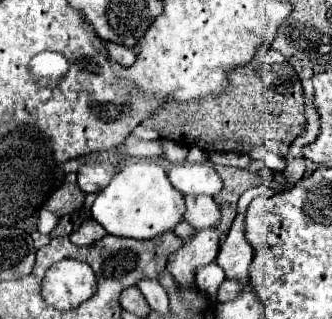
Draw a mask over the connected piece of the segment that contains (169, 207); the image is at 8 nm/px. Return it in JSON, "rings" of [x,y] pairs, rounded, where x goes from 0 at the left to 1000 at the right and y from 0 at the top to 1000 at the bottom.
{"rings":[[[413,502],[370,520],[340,552],[340,564],[292,608],[274,646],[274,677],[334,740],[449,752],[503,721],[521,721],[527,702],[545,690],[551,658],[551,608],[509,577],[497,533],[473,508]]]}

